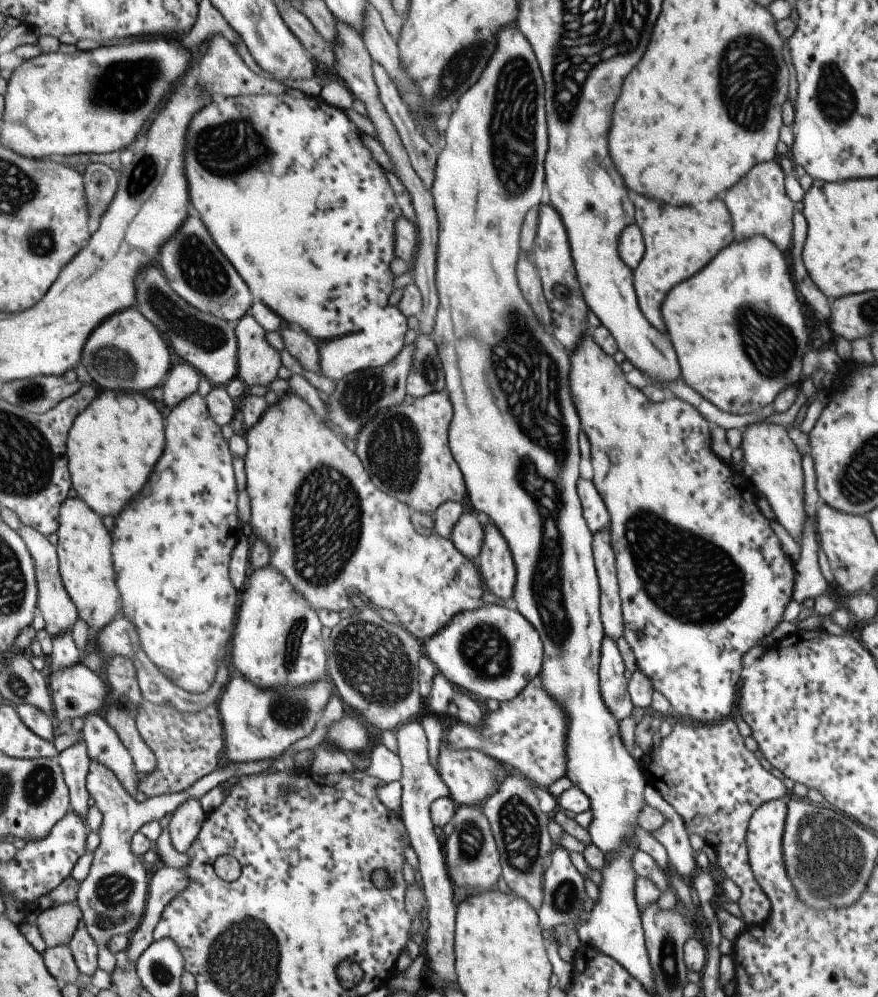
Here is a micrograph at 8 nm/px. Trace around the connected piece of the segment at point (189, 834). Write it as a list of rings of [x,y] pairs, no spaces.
[[[187,798],[179,802],[180,806],[166,819],[170,835],[170,846],[177,853],[187,853],[193,840],[200,832],[206,814],[203,813],[199,800]]]

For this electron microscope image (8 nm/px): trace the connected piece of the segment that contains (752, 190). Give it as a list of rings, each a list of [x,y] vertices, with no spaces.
[[[778,159],[760,162],[737,182],[737,186],[725,194],[723,204],[729,212],[733,239],[743,240],[749,236],[763,236],[773,242],[783,252],[791,247],[791,230],[793,230],[793,202],[785,194],[783,172],[779,168]]]

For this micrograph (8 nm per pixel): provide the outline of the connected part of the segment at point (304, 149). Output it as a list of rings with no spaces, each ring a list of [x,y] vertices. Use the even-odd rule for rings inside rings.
[[[267,94],[267,96],[239,96],[239,98],[217,98],[211,100],[203,110],[199,110],[187,132],[187,148],[185,148],[185,178],[191,206],[197,210],[205,230],[213,238],[219,252],[231,262],[235,272],[247,284],[253,302],[259,301],[277,314],[282,325],[297,325],[315,342],[323,342],[329,338],[339,338],[351,334],[357,326],[361,326],[361,318],[365,318],[365,310],[383,310],[387,298],[393,288],[393,274],[389,269],[393,254],[393,224],[399,218],[401,208],[397,207],[395,192],[389,188],[385,172],[381,165],[373,160],[371,152],[361,143],[362,133],[353,126],[342,109],[329,106],[319,98],[291,98],[287,94]]]

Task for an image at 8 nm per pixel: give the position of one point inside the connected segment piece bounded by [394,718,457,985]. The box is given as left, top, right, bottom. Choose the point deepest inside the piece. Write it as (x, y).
(420, 784)

